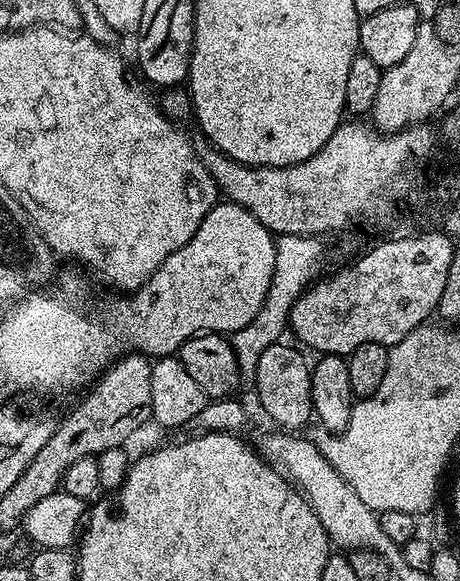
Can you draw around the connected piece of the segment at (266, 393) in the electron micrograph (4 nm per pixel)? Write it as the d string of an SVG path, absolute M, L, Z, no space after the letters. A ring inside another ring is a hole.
M277 343L263 351L262 357L258 360L254 385L265 415L276 424L273 426L284 431L300 431L300 428L308 420L311 422L314 417L310 361L303 357L305 354L295 344L284 344Z

